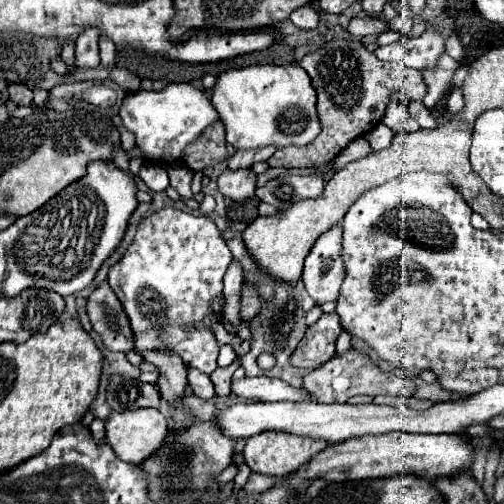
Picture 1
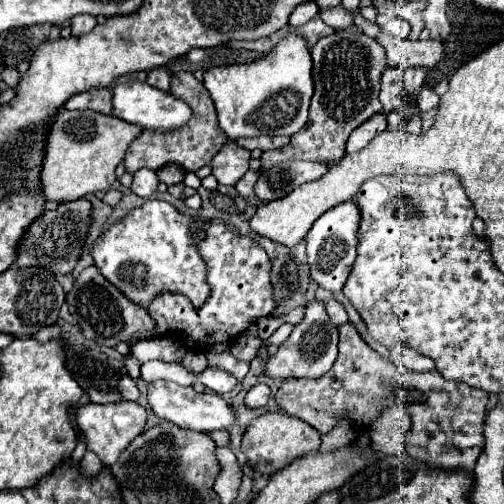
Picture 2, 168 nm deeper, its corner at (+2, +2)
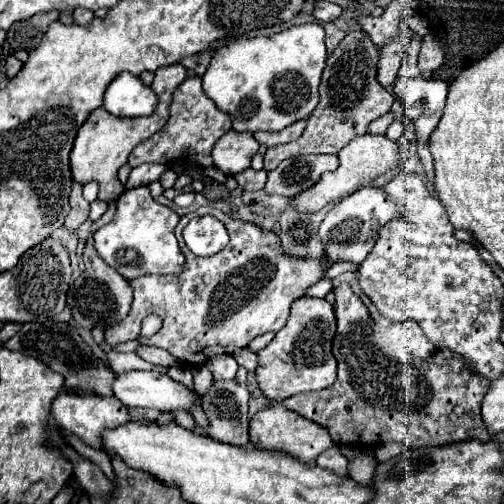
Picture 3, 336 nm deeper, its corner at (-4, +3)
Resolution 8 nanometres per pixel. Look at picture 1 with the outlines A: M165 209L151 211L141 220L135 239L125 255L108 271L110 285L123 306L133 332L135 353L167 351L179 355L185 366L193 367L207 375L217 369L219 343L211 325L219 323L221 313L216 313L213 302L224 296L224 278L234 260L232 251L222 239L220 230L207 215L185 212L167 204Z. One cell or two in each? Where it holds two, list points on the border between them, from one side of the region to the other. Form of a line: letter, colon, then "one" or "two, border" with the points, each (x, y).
A: one

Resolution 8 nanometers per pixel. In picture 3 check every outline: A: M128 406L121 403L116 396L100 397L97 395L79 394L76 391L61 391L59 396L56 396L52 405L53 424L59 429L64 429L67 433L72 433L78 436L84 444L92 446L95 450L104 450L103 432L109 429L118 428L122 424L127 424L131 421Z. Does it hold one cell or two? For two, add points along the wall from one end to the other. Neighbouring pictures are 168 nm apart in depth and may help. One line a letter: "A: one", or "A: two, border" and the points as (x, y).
A: one

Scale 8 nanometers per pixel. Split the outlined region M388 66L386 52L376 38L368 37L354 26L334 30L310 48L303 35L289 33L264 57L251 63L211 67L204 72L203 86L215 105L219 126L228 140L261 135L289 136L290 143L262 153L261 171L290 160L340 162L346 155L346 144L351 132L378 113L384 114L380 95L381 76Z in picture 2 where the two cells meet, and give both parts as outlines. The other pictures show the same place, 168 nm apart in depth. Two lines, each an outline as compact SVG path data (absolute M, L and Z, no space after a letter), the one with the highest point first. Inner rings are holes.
M354 26L334 30L310 48L313 58L314 93L310 101L308 121L290 138L283 148L262 153L261 171L290 160L340 162L346 155L346 144L351 132L378 113L384 114L380 95L381 76L388 66L386 52L376 38L368 37Z
M289 33L264 57L251 63L211 67L204 72L203 86L215 105L219 126L228 140L261 135L295 135L308 121L314 93L313 58L303 35Z

